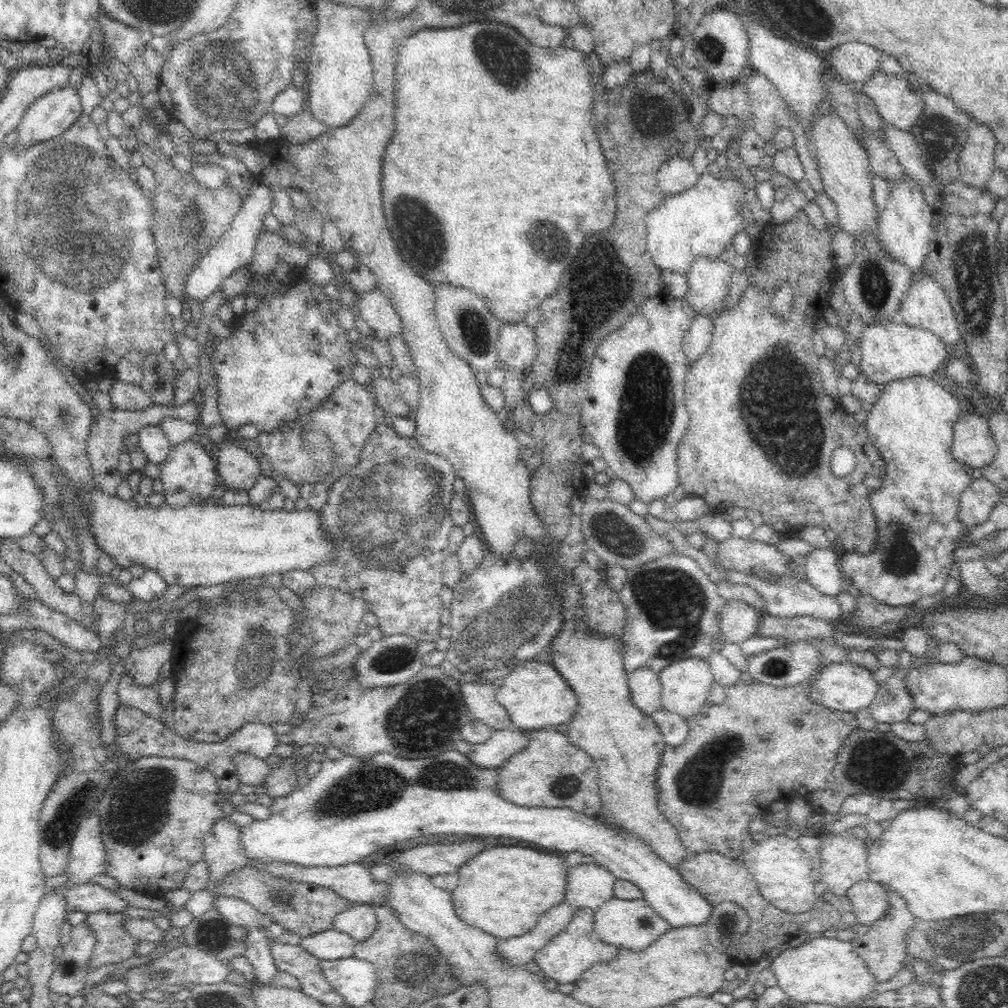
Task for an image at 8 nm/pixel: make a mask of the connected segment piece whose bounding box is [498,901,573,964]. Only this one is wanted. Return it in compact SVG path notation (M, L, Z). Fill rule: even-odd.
M562 901L558 908L546 912L528 934L499 940L499 952L503 958L507 958L509 964L527 964L530 960L534 961L535 954L558 936L572 918L569 902Z

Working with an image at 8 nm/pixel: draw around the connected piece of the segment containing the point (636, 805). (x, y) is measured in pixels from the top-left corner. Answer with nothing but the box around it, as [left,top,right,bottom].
[549,580,692,874]

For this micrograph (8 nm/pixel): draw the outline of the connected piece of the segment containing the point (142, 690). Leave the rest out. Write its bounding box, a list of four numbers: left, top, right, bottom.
[118,673,165,722]

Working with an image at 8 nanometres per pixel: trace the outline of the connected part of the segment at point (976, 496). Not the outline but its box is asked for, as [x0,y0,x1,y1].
[958,479,1004,527]

